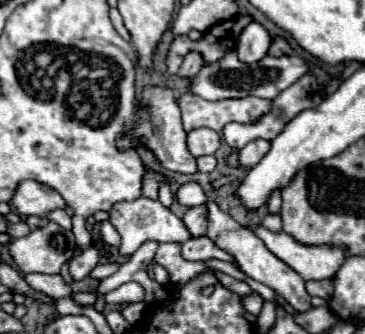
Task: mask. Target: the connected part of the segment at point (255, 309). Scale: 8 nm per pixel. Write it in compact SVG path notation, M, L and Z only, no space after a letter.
M252 293L252 295L248 295L248 297L242 297L242 301L244 301L246 311L258 317L258 313L260 313L260 309L262 309L264 303L264 299L262 299L258 293Z

